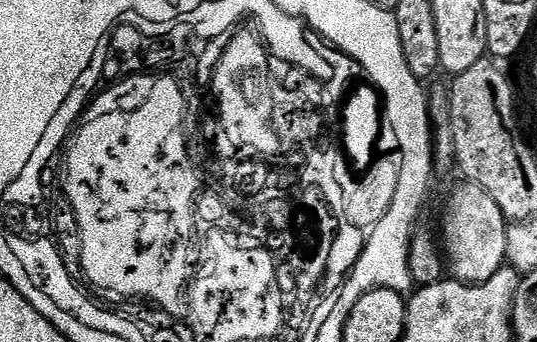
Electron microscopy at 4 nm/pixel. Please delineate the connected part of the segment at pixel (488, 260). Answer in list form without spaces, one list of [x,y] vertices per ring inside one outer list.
[[[470,181],[462,182],[448,198],[442,220],[442,248],[451,277],[462,283],[487,281],[506,261],[508,221],[487,191]]]

